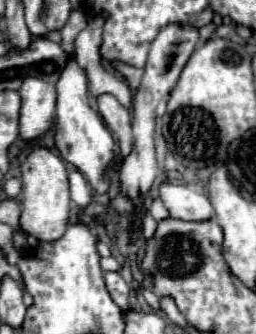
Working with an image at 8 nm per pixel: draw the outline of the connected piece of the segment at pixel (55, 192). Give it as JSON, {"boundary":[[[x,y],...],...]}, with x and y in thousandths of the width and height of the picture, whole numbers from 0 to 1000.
{"boundary":[[[141,437],[78,491],[86,509],[86,647],[78,677],[94,695],[148,719],[227,719],[266,677],[273,647],[273,569],[266,509],[234,461],[180,437]]]}

